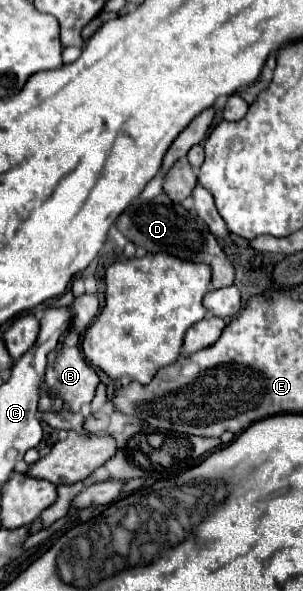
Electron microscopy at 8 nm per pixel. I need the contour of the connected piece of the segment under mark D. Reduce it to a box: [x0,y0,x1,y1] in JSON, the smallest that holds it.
[117,194,235,290]

